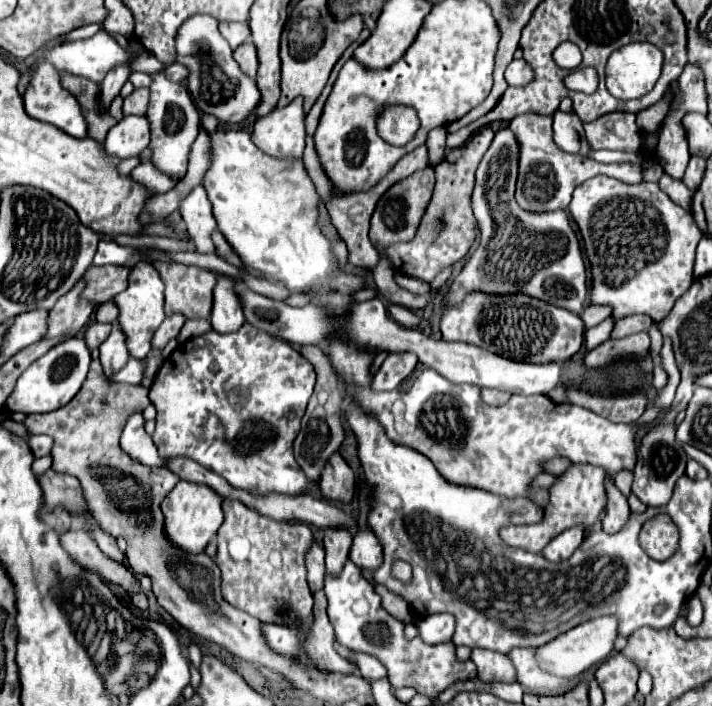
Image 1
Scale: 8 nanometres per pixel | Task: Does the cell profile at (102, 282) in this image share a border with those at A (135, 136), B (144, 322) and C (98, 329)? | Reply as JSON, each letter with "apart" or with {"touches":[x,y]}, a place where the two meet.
{"A":"apart","B":{"touches":[127,286]},"C":"apart"}

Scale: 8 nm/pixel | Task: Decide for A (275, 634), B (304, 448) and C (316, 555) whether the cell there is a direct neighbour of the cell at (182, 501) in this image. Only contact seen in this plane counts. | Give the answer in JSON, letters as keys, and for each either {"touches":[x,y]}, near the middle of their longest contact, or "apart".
{"A":"apart","B":"apart","C":"apart"}

